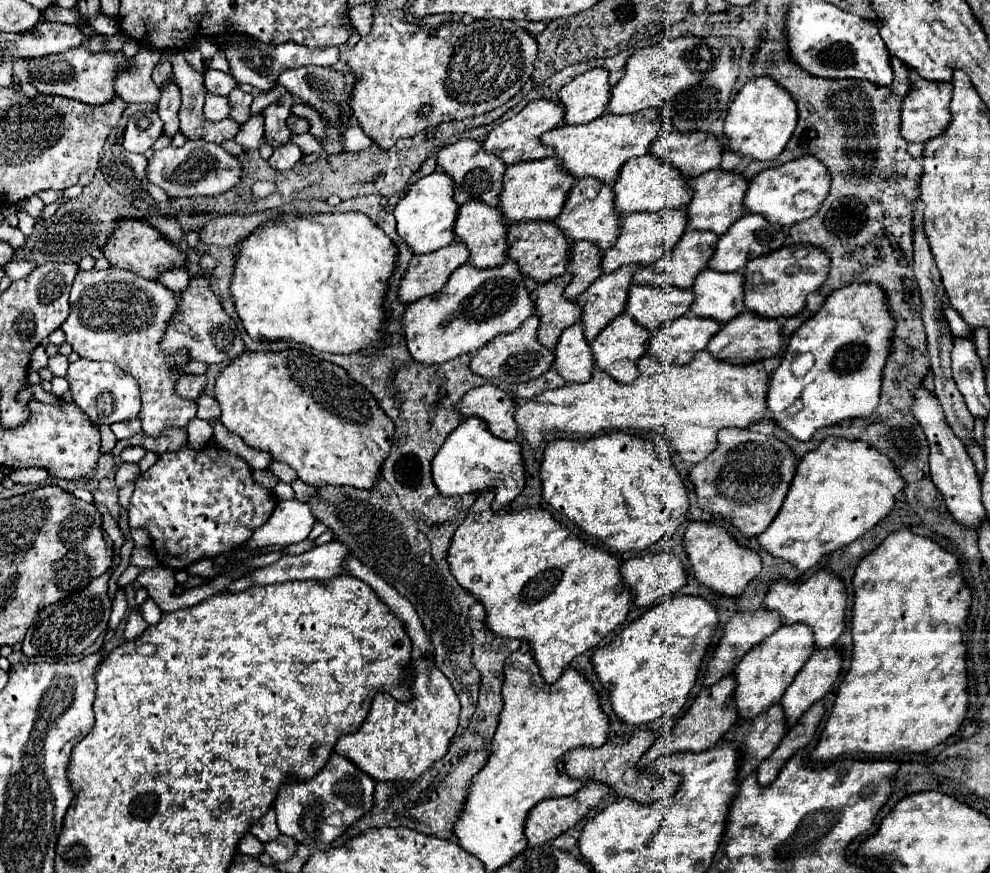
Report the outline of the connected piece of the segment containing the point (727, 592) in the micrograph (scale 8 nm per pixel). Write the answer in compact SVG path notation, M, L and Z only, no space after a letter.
M690 523L684 533L684 551L692 563L694 577L708 587L710 591L722 595L722 597L740 597L746 589L746 585L760 573L762 563L758 553L738 545L734 537L728 535L724 527L708 525L708 523Z

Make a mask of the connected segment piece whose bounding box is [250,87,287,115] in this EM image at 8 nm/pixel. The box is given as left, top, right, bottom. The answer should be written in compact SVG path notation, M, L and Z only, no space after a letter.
M275 87L267 93L256 95L252 101L250 112L251 114L262 115L262 111L273 103L277 101L282 95L286 94L287 90L284 87Z

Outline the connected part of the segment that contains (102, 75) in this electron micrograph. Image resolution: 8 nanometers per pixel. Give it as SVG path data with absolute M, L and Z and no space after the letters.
M74 47L64 53L46 55L42 59L18 59L18 63L12 63L12 71L14 71L12 77L14 77L14 85L18 87L24 83L32 83L38 89L38 93L44 95L62 95L82 103L102 105L114 99L112 79L118 73L118 69L126 65L128 59L122 53L110 53L110 51L90 53L84 47Z

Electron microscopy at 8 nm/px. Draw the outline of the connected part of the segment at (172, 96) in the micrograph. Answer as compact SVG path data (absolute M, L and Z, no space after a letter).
M168 79L168 81L164 81L160 91L162 91L162 95L158 101L158 115L164 121L164 133L172 137L180 129L180 121L178 121L178 109L182 103L180 87L178 87L176 79Z

